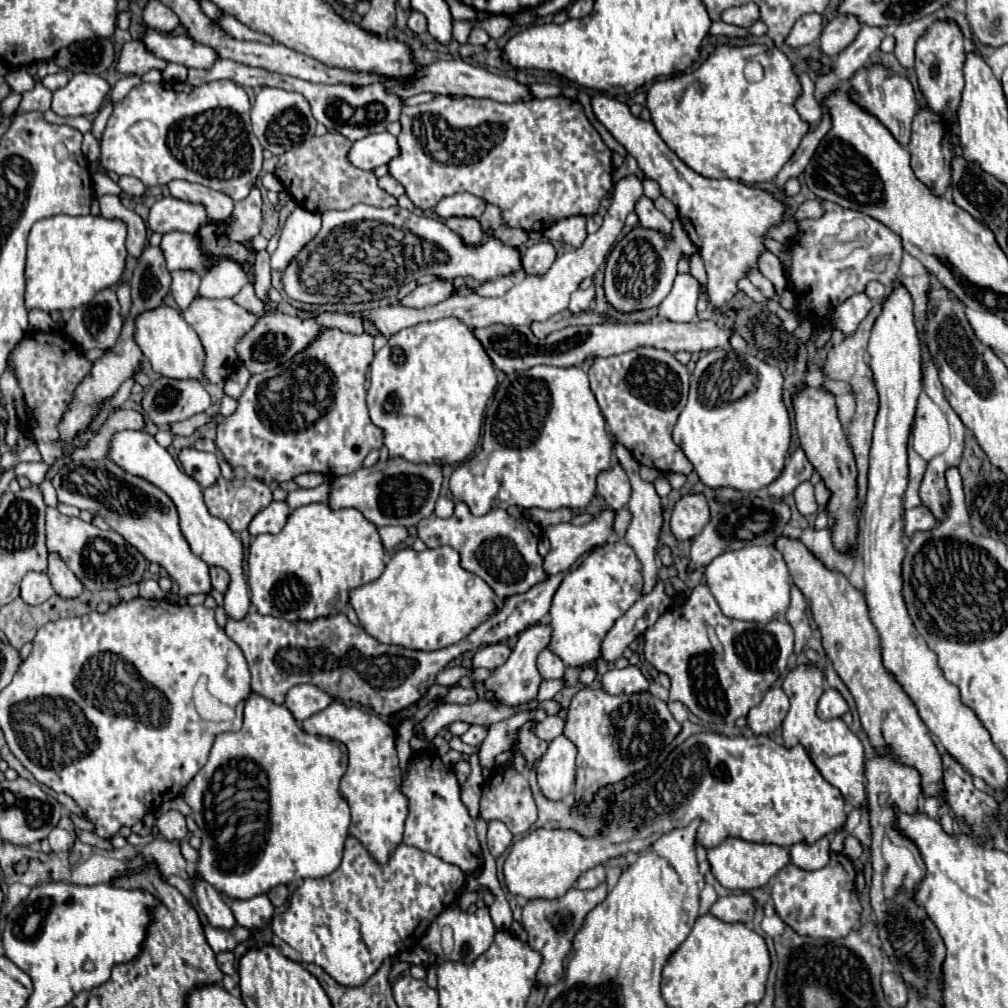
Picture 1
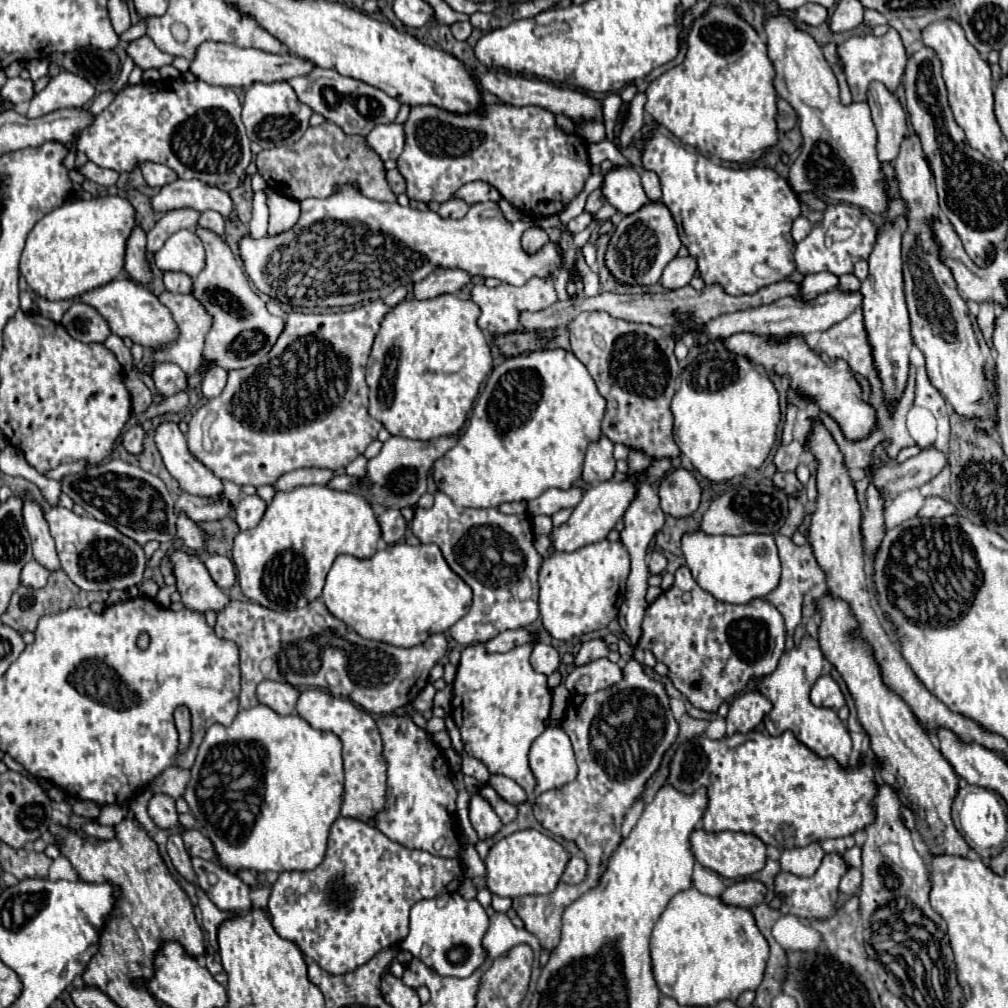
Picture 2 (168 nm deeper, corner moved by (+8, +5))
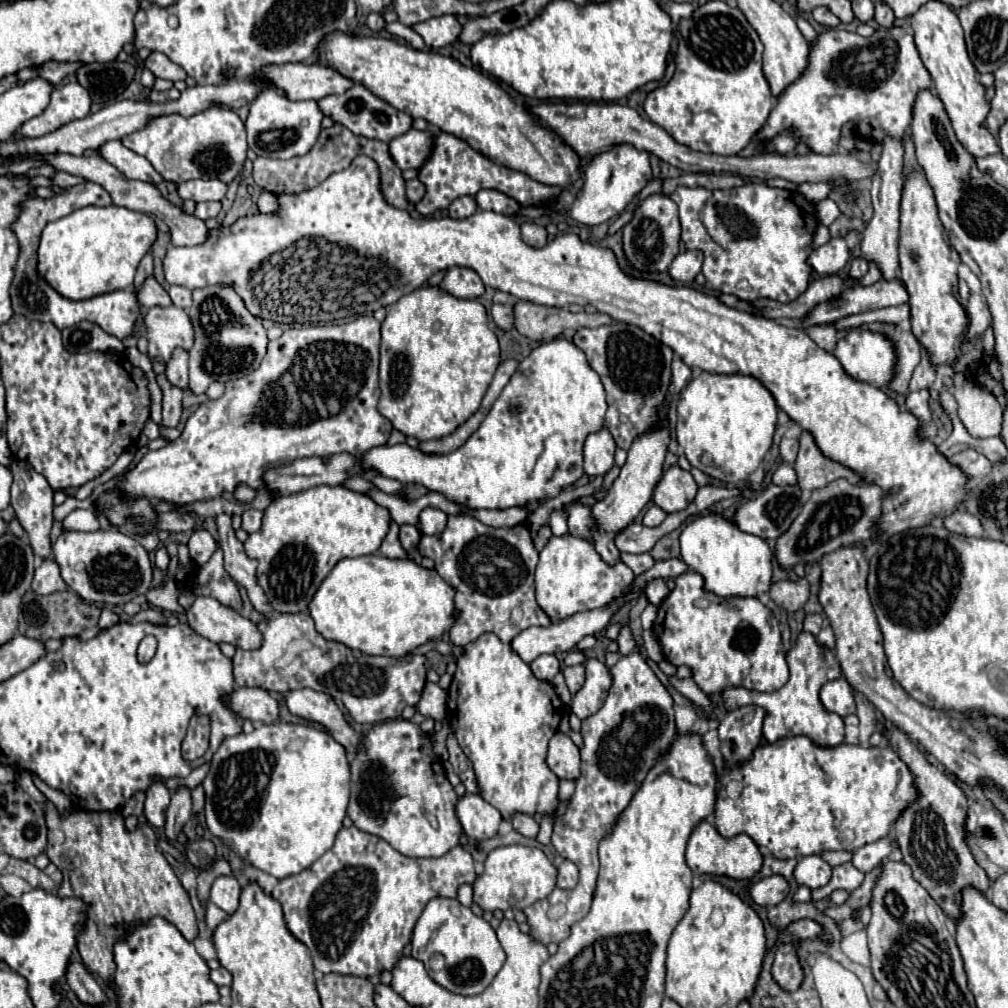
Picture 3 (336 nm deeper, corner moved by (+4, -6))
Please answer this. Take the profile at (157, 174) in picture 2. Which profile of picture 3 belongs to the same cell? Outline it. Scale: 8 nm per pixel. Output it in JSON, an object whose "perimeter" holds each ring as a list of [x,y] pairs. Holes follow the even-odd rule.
{"perimeter":[[[120,140],[104,142],[98,148],[98,152],[106,162],[116,166],[130,180],[144,180],[144,182],[150,182],[150,184],[162,182],[162,176],[152,168],[152,164],[146,158],[132,152],[130,148],[126,148]]]}

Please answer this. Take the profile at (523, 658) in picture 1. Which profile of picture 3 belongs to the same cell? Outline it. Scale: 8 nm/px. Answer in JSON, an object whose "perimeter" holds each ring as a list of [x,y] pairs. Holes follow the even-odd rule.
{"perimeter":[[[492,632],[470,642],[456,660],[454,680],[448,688],[446,718],[460,748],[474,766],[480,796],[508,822],[516,814],[544,816],[536,838],[544,846],[550,846],[552,836],[552,816],[548,814],[552,814],[558,804],[569,800],[575,791],[575,781],[560,781],[554,772],[550,772],[546,764],[548,742],[559,730],[570,736],[579,748],[583,744],[580,732],[570,728],[569,714],[564,712],[562,715],[562,712],[564,704],[552,684],[538,680],[530,666],[512,652],[510,646],[494,646]]]}

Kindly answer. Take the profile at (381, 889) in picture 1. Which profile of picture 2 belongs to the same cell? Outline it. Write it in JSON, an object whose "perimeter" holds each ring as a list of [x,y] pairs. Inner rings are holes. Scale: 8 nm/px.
{"perimeter":[[[338,817],[330,829],[326,859],[312,871],[286,871],[272,885],[268,913],[276,933],[298,945],[298,949],[314,959],[332,975],[346,975],[368,963],[380,949],[398,945],[410,929],[410,909],[422,899],[434,899],[451,888],[458,891],[464,871],[458,859],[444,859],[426,851],[408,849],[390,841],[382,831],[358,819]]]}

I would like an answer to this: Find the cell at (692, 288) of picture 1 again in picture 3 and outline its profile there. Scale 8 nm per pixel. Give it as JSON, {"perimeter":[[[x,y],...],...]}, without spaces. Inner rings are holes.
{"perimeter":[[[686,250],[686,252],[680,252],[674,262],[670,264],[668,272],[670,276],[676,280],[676,282],[684,282],[684,284],[690,284],[694,282],[696,274],[702,270],[702,260],[704,260],[704,254],[700,250]]]}

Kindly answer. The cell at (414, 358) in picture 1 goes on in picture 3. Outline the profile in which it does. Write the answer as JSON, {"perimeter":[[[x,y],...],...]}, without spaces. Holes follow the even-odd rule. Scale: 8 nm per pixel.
{"perimeter":[[[420,286],[388,306],[382,322],[380,344],[380,404],[382,416],[392,420],[392,426],[406,436],[418,440],[434,440],[452,434],[464,420],[468,420],[494,378],[500,364],[498,338],[488,324],[486,308],[478,300],[462,300],[450,296],[438,286]]]}

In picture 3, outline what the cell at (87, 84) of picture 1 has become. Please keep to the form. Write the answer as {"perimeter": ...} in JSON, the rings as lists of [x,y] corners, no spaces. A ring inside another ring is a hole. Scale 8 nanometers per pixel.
{"perimeter":[[[78,82],[56,86],[48,108],[20,126],[20,134],[26,138],[38,138],[54,132],[56,128],[80,120],[90,112],[90,94]]]}

